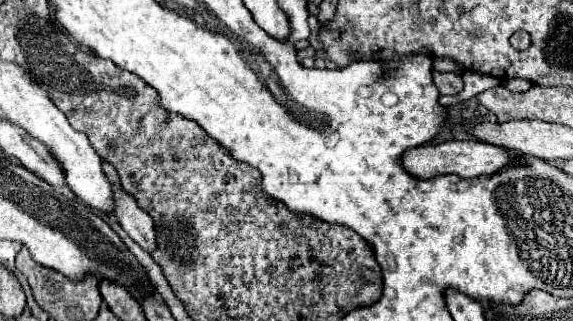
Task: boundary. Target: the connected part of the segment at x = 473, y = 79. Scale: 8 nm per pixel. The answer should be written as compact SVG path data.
M464 72L462 74L462 80L464 80L464 90L456 96L452 96L454 104L458 102L464 102L472 96L478 96L480 92L488 90L488 88L494 88L500 84L498 78L492 78L492 76L486 76L486 74L478 74L478 72Z

